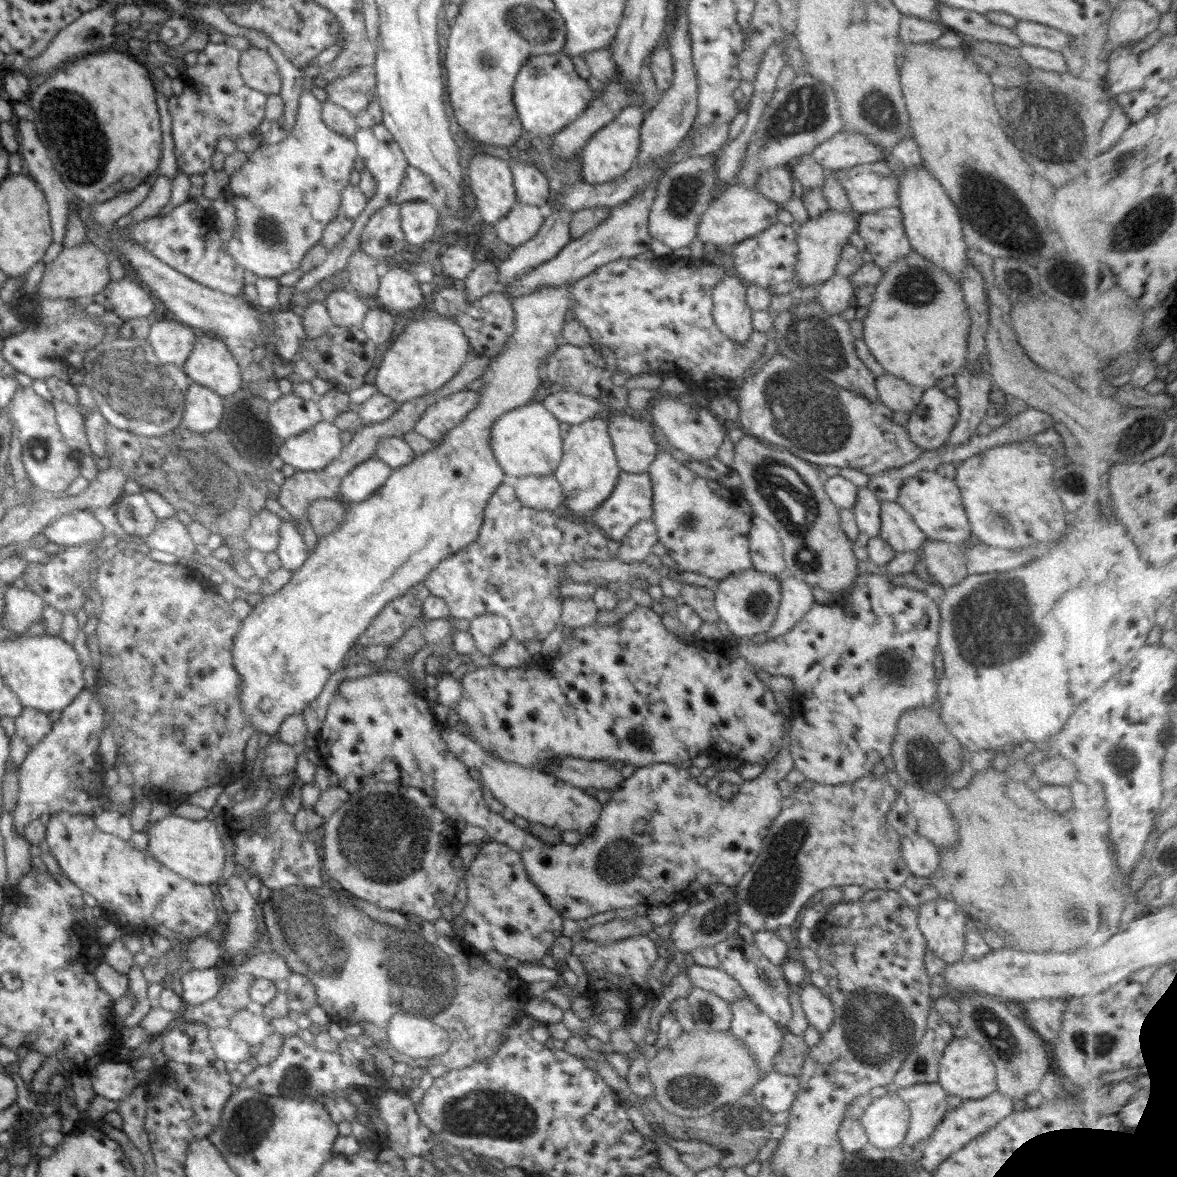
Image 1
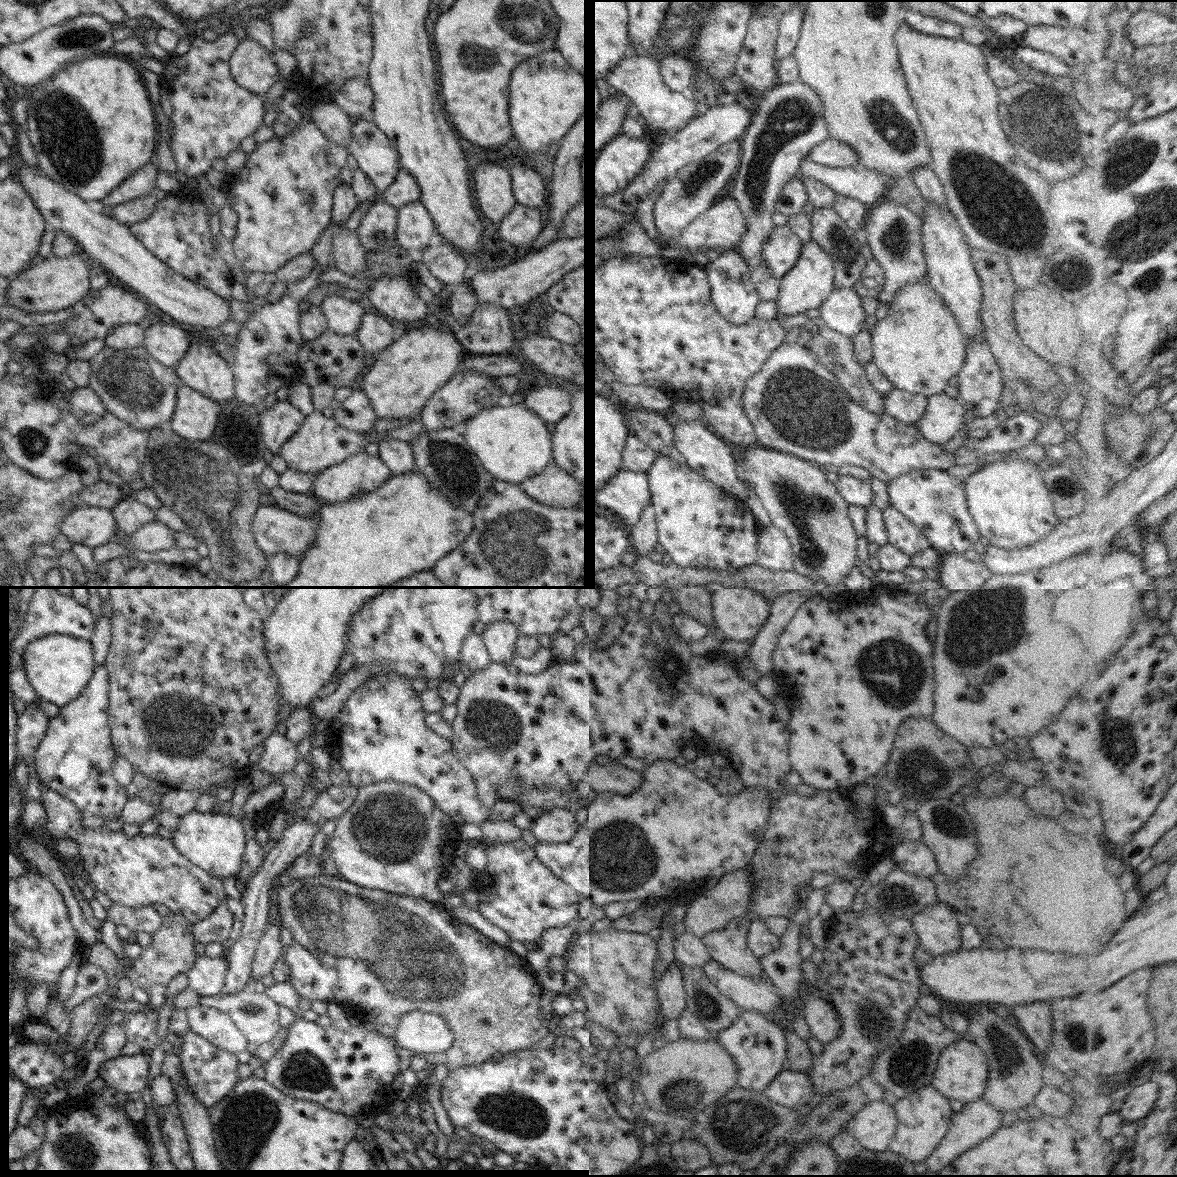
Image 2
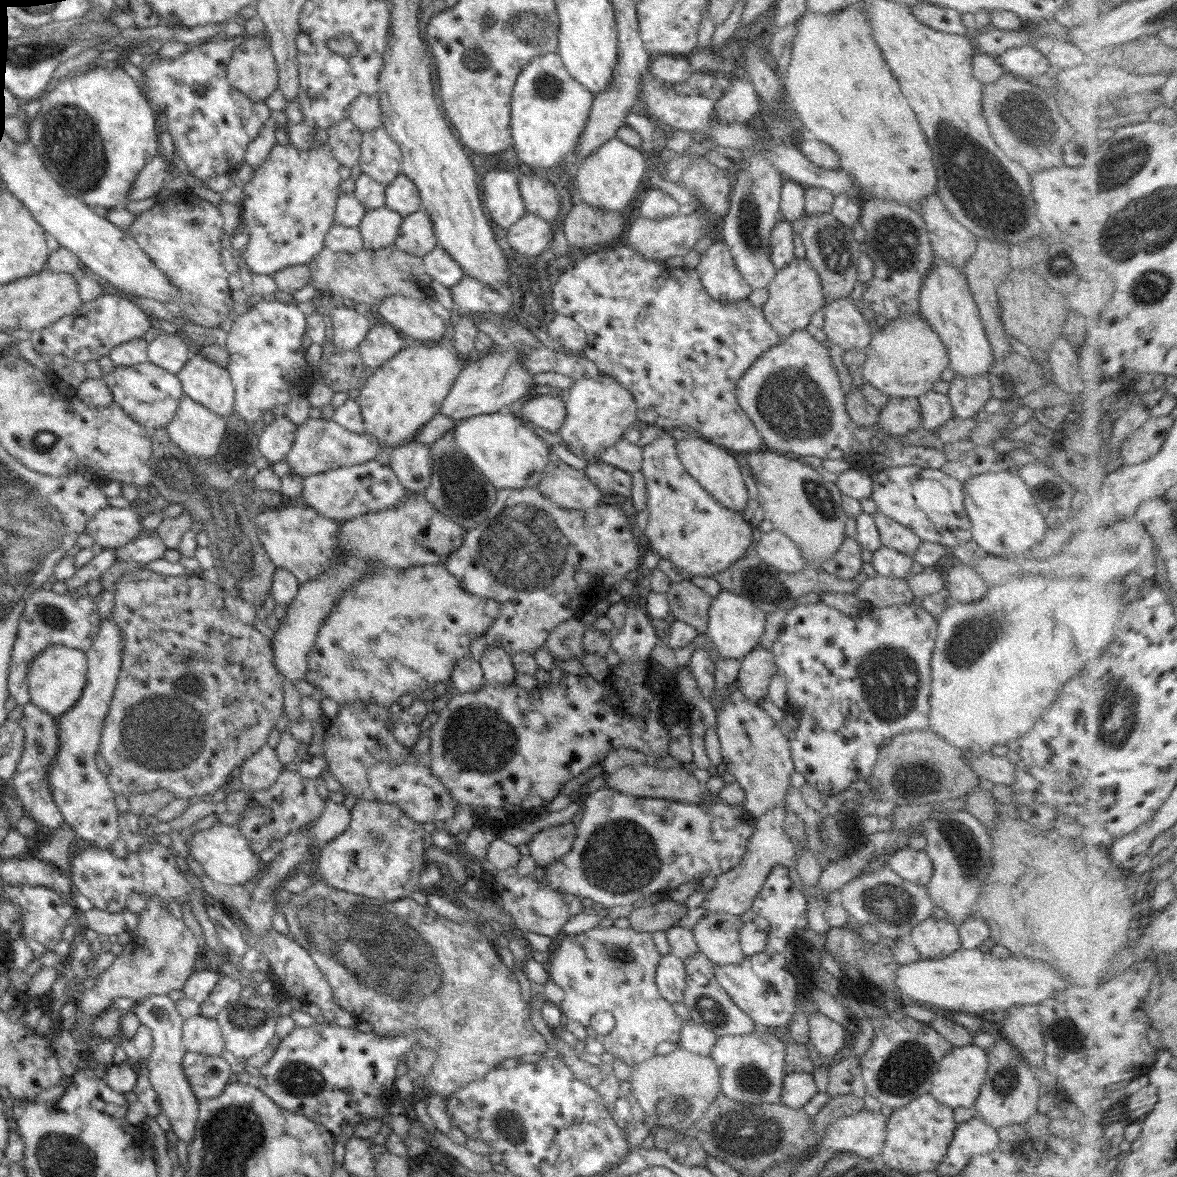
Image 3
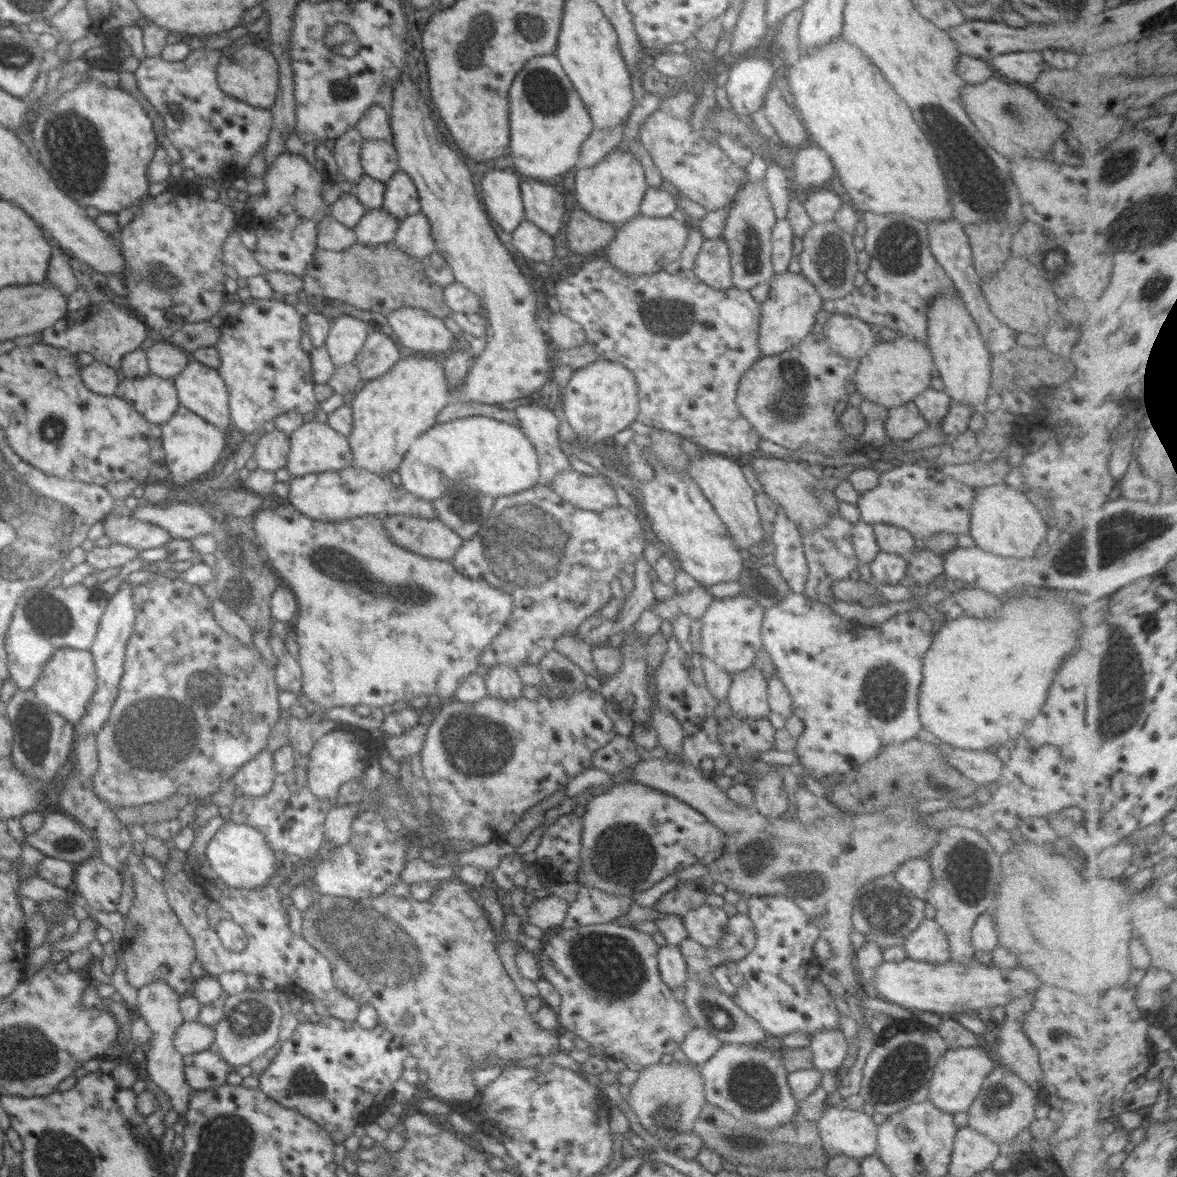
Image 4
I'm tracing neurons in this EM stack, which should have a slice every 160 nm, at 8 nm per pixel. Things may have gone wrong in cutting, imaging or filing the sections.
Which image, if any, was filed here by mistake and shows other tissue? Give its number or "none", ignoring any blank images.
none

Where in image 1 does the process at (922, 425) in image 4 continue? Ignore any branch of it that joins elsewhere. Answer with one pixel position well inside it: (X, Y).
(901, 397)

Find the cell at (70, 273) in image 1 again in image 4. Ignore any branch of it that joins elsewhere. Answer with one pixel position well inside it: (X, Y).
(6, 314)

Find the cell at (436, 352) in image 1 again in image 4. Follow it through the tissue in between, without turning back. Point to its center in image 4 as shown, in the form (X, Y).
(391, 411)

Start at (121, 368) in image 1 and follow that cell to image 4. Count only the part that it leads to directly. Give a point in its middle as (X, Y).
(155, 398)

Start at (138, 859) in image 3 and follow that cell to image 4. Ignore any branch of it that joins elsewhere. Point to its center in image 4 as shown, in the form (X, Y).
(97, 883)

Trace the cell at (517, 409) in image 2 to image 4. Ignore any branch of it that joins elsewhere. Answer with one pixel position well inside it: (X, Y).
(480, 453)

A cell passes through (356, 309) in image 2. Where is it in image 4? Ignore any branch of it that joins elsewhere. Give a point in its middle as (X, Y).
(346, 337)

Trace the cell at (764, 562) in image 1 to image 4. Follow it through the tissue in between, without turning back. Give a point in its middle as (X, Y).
(790, 559)

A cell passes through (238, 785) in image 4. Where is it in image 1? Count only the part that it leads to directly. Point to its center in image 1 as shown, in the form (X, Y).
(280, 760)

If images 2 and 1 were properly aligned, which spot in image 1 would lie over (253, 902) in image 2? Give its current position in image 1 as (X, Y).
(244, 910)

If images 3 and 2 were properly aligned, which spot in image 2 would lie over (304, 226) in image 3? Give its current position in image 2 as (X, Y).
(299, 223)

